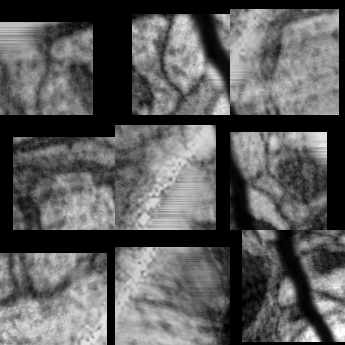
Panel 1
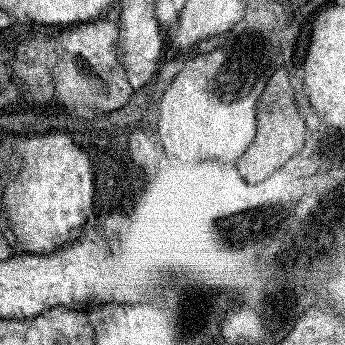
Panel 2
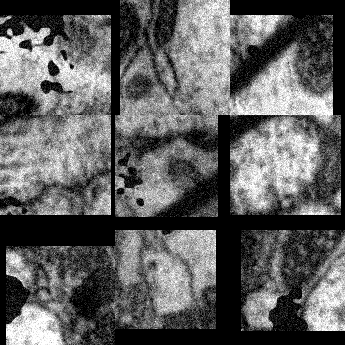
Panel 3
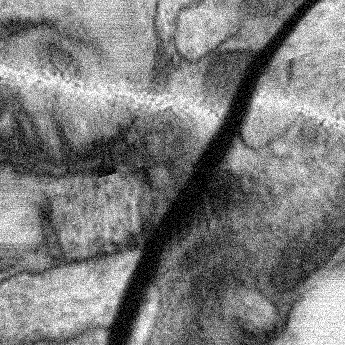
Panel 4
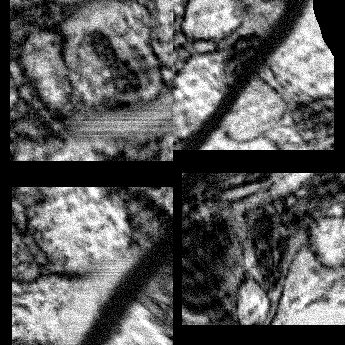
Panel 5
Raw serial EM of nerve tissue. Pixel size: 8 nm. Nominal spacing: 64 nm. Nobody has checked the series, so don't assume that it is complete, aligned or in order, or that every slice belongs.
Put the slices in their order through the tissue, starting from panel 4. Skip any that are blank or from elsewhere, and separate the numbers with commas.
4, 3, 5, 2, 1

